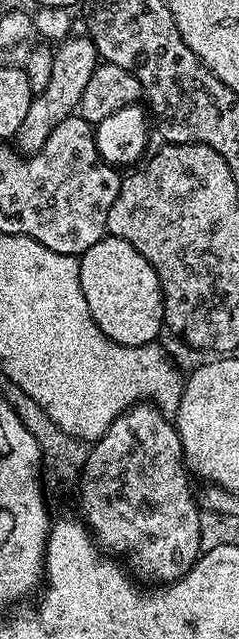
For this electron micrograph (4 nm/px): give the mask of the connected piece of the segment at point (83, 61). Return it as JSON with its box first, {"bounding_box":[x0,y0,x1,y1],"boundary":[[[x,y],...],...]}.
{"bounding_box":[16,35,100,154],"boundary":[[[71,35],[54,49],[52,63],[52,79],[42,93],[33,94],[28,115],[24,115],[24,123],[20,123],[20,131],[16,138],[16,145],[23,154],[38,153],[44,143],[64,123],[64,119],[75,116],[80,99],[84,95],[84,87],[88,87],[88,79],[92,79],[92,71],[100,63],[98,49],[89,36]]]}

